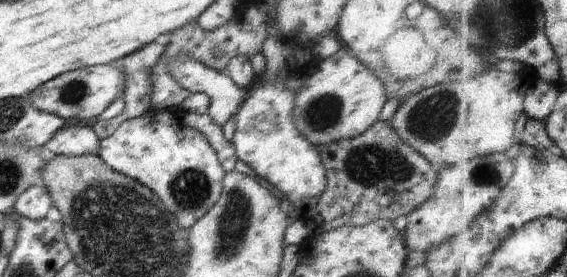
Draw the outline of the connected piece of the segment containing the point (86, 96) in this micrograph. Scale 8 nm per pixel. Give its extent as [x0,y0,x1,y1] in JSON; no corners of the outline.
[28,63,125,122]

